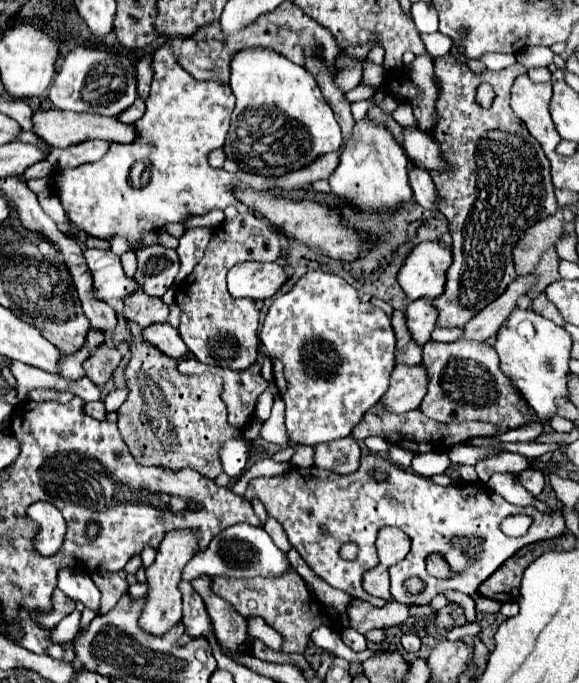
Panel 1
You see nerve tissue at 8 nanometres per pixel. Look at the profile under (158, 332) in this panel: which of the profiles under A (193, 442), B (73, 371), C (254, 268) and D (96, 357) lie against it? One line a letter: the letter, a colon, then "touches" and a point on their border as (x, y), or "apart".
A: touches (158, 348)
B: apart
C: apart
D: apart

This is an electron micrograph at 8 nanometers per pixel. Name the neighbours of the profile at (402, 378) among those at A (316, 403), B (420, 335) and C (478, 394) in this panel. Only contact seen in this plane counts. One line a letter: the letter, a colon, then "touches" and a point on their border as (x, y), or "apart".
A: touches (390, 383)
B: apart
C: touches (428, 383)

